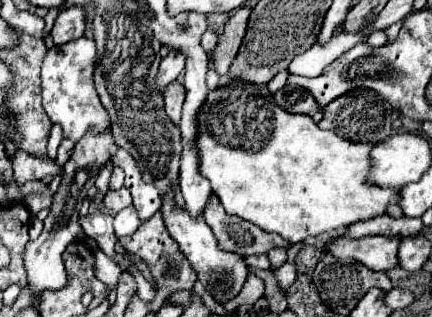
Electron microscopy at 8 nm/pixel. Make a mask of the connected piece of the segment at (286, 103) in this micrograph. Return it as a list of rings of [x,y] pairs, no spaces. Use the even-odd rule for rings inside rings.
[[[285,84],[281,90],[277,90],[277,92],[273,94],[273,98],[275,98],[275,102],[277,102],[285,112],[291,112],[291,114],[307,114],[307,116],[311,116],[315,122],[319,122],[319,120],[323,118],[321,106],[317,104],[317,100],[313,100],[311,92],[305,90],[305,88]]]

